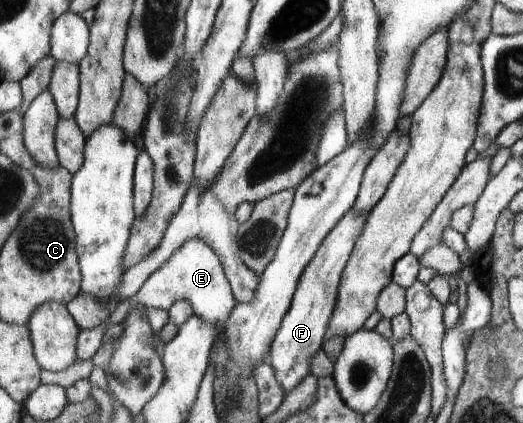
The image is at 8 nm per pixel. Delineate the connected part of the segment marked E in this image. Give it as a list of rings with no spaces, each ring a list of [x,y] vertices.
[[[198,237],[196,239],[190,239],[186,241],[173,256],[165,261],[150,277],[144,282],[144,285],[140,288],[140,291],[126,299],[126,301],[120,301],[116,311],[108,317],[108,321],[100,323],[98,327],[89,329],[86,331],[80,331],[78,335],[78,343],[76,347],[76,359],[82,359],[82,361],[88,361],[94,357],[94,353],[98,351],[98,348],[102,345],[102,339],[104,339],[104,333],[108,327],[112,325],[118,325],[122,323],[130,309],[136,305],[136,303],[142,303],[146,308],[151,307],[155,309],[164,309],[169,311],[169,307],[172,307],[180,299],[187,299],[194,309],[194,313],[208,325],[212,327],[222,327],[225,325],[225,321],[228,319],[230,312],[237,304],[228,279],[226,279],[226,273],[224,273],[224,267],[218,259],[218,255],[204,243],[200,241]]]

